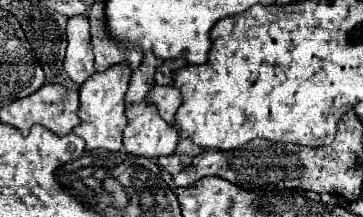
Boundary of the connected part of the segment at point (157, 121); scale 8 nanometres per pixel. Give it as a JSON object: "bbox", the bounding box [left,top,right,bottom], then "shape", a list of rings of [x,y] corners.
{"bbox":[124,100,178,158],"shape":[[[146,100],[126,108],[128,126],[124,130],[124,148],[134,156],[160,158],[170,156],[178,144],[178,130],[164,122]]]}

